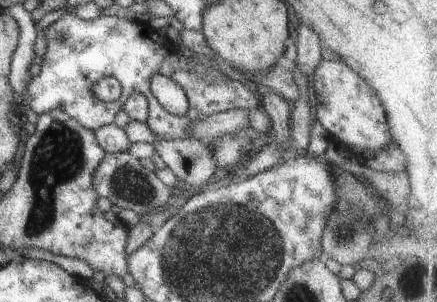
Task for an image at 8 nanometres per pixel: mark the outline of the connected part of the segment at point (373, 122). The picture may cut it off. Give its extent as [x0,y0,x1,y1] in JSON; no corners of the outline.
[313,59,392,152]

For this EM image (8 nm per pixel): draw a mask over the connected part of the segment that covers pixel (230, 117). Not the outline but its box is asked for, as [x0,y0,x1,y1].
[185,109,250,141]

